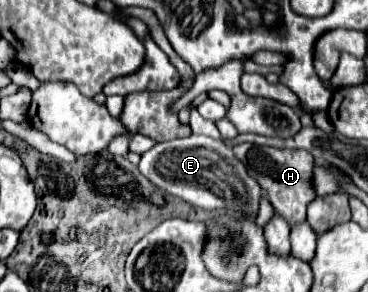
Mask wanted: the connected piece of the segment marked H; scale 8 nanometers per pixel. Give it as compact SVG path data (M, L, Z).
M236 144L234 156L246 166L248 174L256 178L262 190L268 194L274 210L286 218L286 222L296 224L306 220L306 206L316 198L314 194L314 158L306 150L282 150L270 146L256 146L256 144Z

